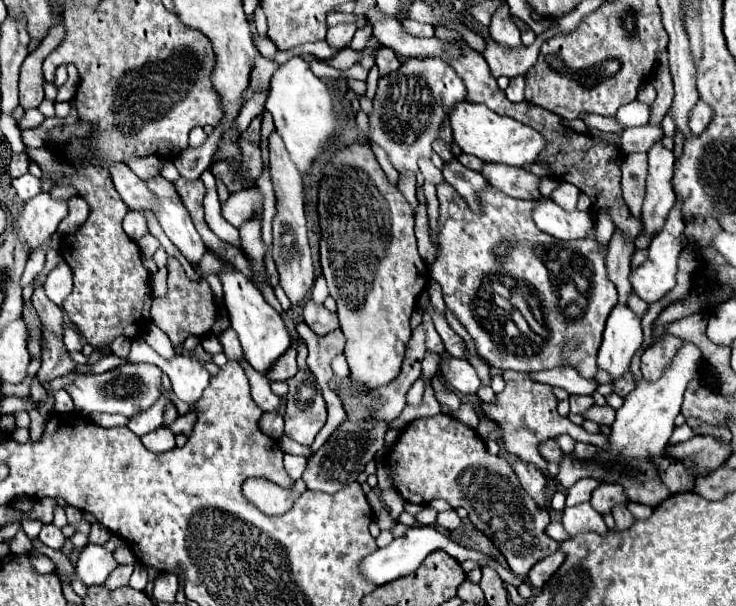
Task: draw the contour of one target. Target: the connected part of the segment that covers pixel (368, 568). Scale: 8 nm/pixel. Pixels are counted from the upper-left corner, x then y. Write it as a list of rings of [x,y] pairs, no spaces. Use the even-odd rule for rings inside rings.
[[[415,526],[415,528],[409,528],[405,536],[401,538],[395,538],[387,548],[379,548],[377,552],[365,556],[359,564],[359,570],[361,574],[375,586],[383,586],[387,582],[393,582],[401,576],[407,576],[411,572],[415,572],[419,568],[419,564],[425,560],[427,554],[435,552],[435,550],[445,550],[449,556],[453,556],[455,560],[459,562],[465,562],[465,560],[473,560],[473,562],[481,562],[481,560],[489,560],[489,556],[481,554],[481,552],[475,552],[471,548],[463,548],[459,544],[455,544],[451,538],[443,536],[441,532],[437,532],[435,528],[431,526]]]

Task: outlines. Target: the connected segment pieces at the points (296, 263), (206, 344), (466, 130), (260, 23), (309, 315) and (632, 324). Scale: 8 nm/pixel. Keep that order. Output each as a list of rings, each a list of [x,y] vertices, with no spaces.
[[[277,132],[269,136],[269,166],[271,166],[271,180],[277,196],[277,214],[273,218],[273,260],[279,270],[281,288],[289,296],[291,304],[301,304],[305,294],[311,290],[315,282],[309,242],[307,242],[307,222],[305,222],[305,198],[303,198],[303,180],[291,162],[285,144]]]
[[[212,333],[201,338],[201,346],[203,346],[203,348],[205,348],[205,352],[209,352],[209,354],[217,354],[217,352],[221,352],[219,339]]]
[[[461,102],[451,110],[449,122],[453,128],[453,140],[461,146],[461,150],[481,158],[483,162],[501,162],[511,166],[535,164],[539,154],[547,146],[547,140],[531,126],[525,126],[507,116],[497,116],[487,106],[481,106],[481,104]]]
[[[257,6],[257,10],[255,10],[255,26],[257,26],[257,32],[259,32],[259,36],[263,36],[263,38],[267,38],[267,16],[265,16],[265,12],[263,12],[263,8],[261,6]]]
[[[311,300],[303,306],[303,320],[319,336],[329,334],[331,330],[337,330],[339,328],[337,314],[331,314],[325,306],[317,306]]]
[[[627,304],[615,306],[607,318],[603,342],[597,352],[597,366],[607,370],[613,378],[627,372],[633,354],[643,344],[641,316],[637,316]]]

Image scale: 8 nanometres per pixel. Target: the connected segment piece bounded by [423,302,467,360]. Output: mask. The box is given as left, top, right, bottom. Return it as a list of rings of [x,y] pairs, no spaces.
[[[428,302],[423,309],[430,314],[435,329],[444,343],[446,352],[451,354],[453,357],[467,360],[467,356],[465,356],[464,352],[464,342],[462,338],[451,329],[446,321],[446,318],[440,313],[436,312],[430,302]]]

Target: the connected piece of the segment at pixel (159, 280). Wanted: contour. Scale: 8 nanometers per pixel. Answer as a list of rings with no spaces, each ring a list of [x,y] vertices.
[[[161,268],[153,278],[151,278],[151,286],[153,286],[153,296],[161,298],[167,292],[167,270]]]

